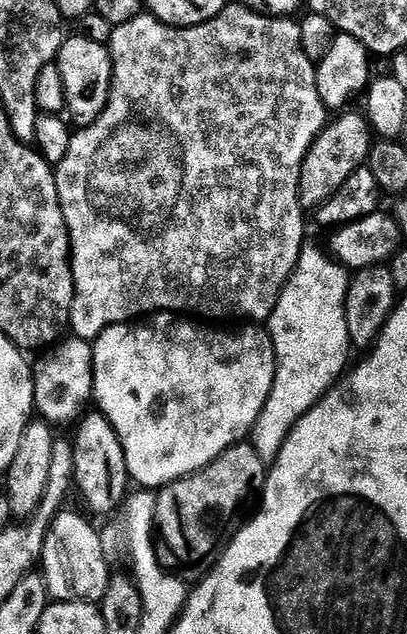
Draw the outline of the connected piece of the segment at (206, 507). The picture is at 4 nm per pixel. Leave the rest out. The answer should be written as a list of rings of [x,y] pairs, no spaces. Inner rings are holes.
[[[245,440],[226,448],[226,452],[219,454],[201,470],[187,474],[169,486],[159,487],[156,494],[155,533],[162,546],[164,541],[169,556],[180,566],[207,567],[217,557],[221,545],[223,518],[234,517],[252,493],[255,495],[263,491],[265,477],[266,463],[262,456],[258,456],[251,441]]]

